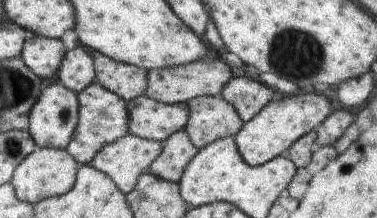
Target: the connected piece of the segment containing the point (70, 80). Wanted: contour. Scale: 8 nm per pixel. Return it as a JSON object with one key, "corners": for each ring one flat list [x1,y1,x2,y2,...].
{"corners":[[77,44,75,48,65,53,63,62,57,71,57,78,65,88,80,93,91,83,96,82,96,72,91,54]]}

